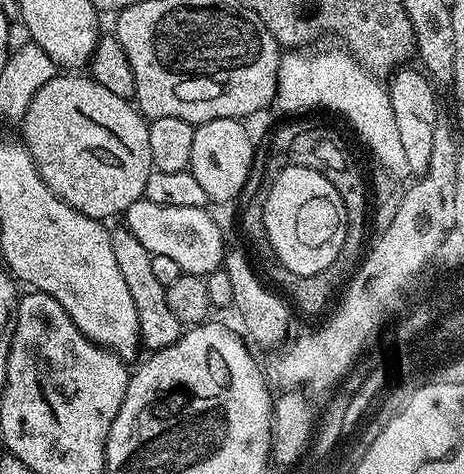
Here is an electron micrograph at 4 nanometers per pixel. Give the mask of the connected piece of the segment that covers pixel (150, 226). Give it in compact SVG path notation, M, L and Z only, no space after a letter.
M141 198L124 211L122 221L134 240L138 240L149 254L175 260L183 273L207 276L221 269L226 253L224 234L208 213L205 208L166 208Z

